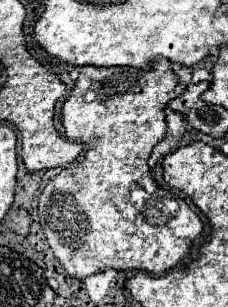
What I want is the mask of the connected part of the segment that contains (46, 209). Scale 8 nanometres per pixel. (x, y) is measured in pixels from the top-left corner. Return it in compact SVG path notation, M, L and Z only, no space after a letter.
M160 60L150 70L124 66L80 68L80 76L70 92L70 98L62 106L62 124L66 126L66 136L80 142L86 152L78 164L64 168L48 182L38 204L46 240L70 276L82 280L106 268L136 268L160 276L172 270L190 252L192 242L202 234L202 220L182 198L162 190L152 180L150 168L146 164L152 148L166 134L164 108L174 98L176 86L178 78L166 60Z

